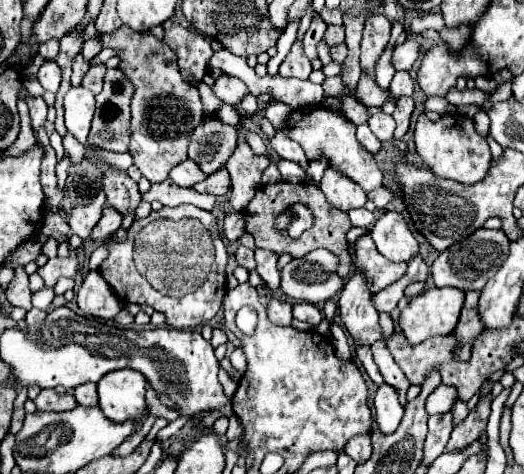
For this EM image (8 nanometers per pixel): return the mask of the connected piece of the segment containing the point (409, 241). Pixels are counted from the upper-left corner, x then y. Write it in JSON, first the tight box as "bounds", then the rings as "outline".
{"bounds":[370,211,418,261],"outline":[[[384,211],[372,225],[370,235],[378,251],[390,261],[410,261],[418,251],[418,243],[410,233],[404,215],[398,211]]]}

